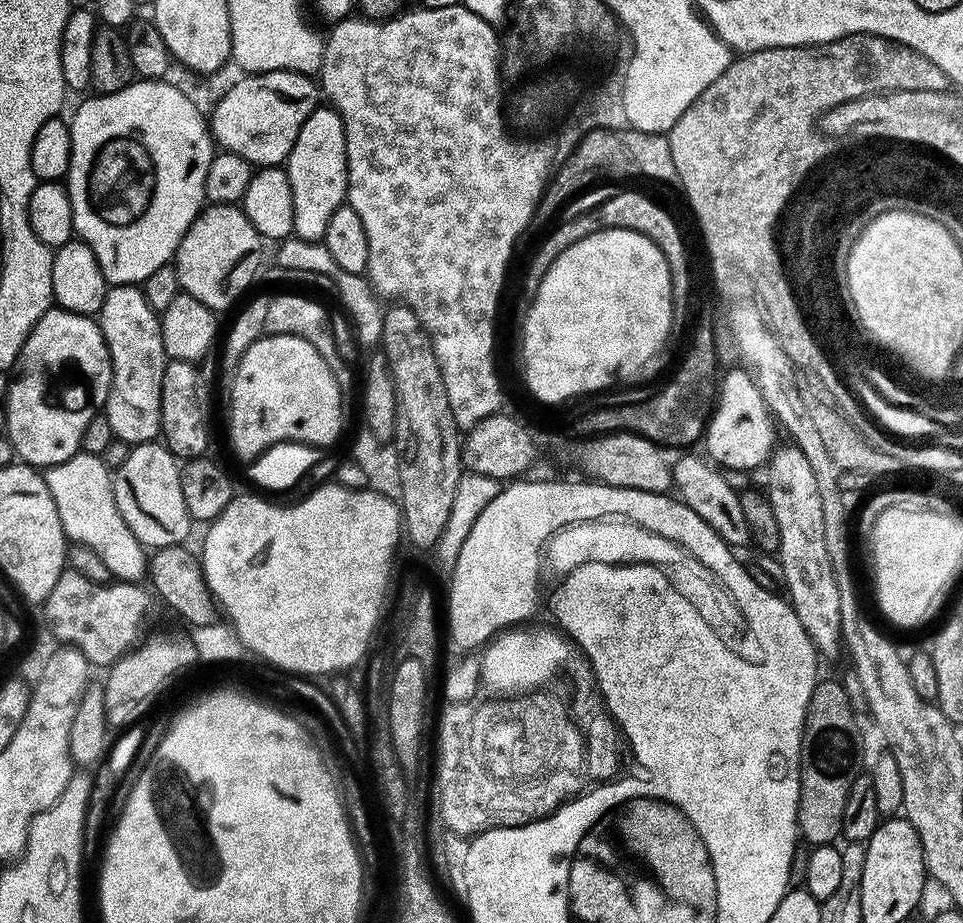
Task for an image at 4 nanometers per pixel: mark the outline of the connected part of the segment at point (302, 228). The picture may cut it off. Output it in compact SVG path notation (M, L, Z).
M321 106L302 126L298 142L286 165L290 186L294 190L295 235L306 242L321 243L327 227L339 208L345 207L348 199L348 151L346 130L335 108Z

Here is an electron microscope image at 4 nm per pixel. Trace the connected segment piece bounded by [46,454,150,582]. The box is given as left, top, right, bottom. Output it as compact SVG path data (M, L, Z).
M81 454L75 456L57 468L47 469L48 489L58 506L58 514L62 518L64 535L73 545L89 548L98 554L102 562L106 562L106 570L120 582L140 582L150 572L150 556L144 545L134 538L130 526L126 526L126 518L118 510L118 502L114 494L113 469L104 465L105 461L98 456Z

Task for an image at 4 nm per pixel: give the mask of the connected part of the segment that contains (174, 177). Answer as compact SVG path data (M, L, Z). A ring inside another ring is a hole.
M145 80L134 82L126 90L109 96L97 95L96 100L88 100L76 112L76 117L70 120L72 130L72 157L70 170L66 177L66 187L70 194L70 206L74 208L74 226L76 236L94 250L94 258L98 258L98 266L102 266L104 277L112 286L142 286L150 278L150 274L169 267L176 259L176 252L186 238L190 226L200 216L206 207L205 188L206 176L211 163L218 155L218 145L212 138L209 121L196 109L196 104L180 88L161 80Z

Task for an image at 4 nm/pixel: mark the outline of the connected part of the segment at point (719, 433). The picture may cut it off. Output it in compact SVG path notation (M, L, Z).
M743 371L732 372L725 380L723 377L722 387L718 392L718 403L715 405L714 415L706 433L709 452L707 455L729 473L752 472L760 467L763 469L778 448L778 424L763 400L755 375L751 371Z

